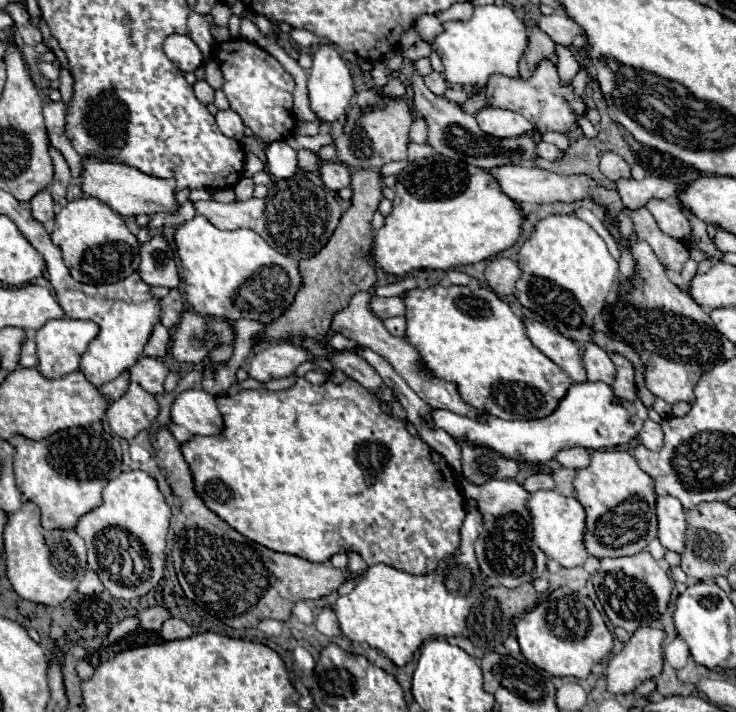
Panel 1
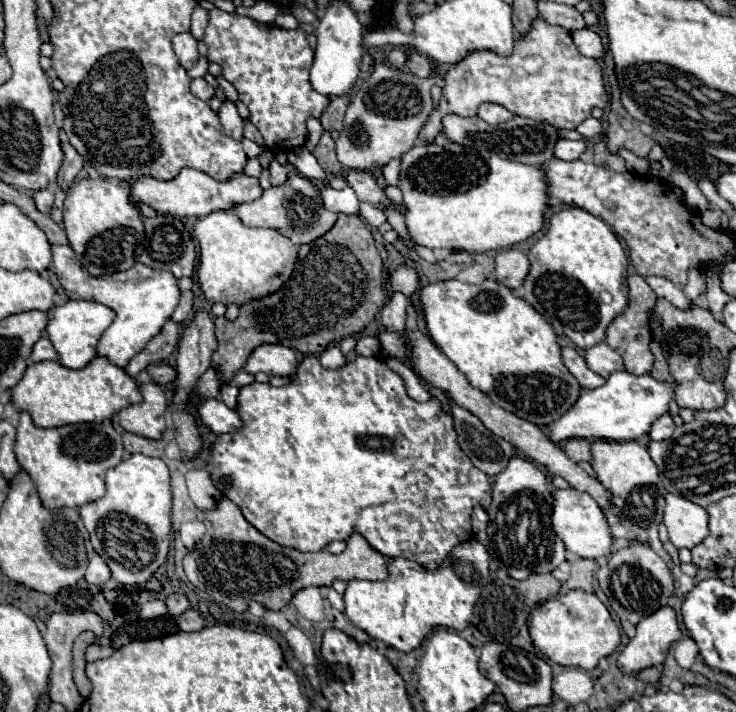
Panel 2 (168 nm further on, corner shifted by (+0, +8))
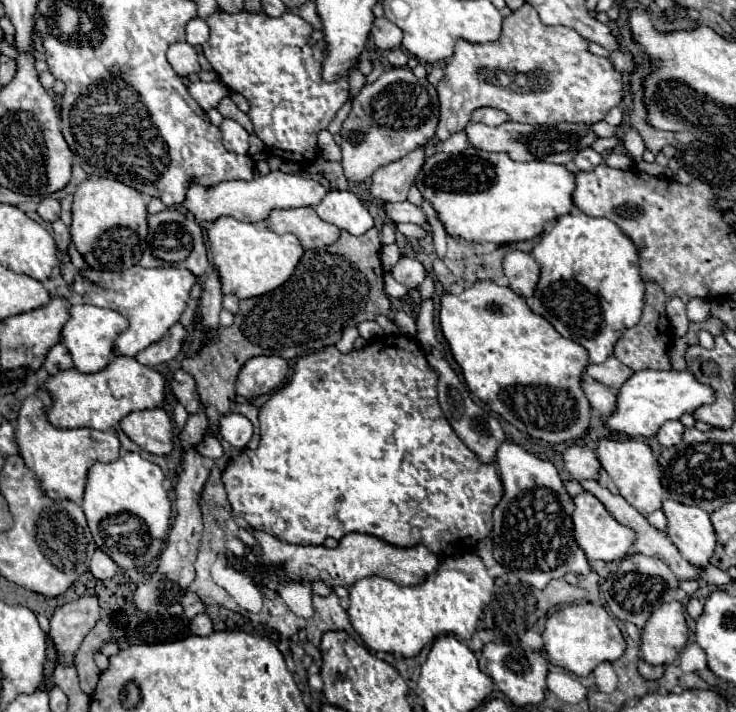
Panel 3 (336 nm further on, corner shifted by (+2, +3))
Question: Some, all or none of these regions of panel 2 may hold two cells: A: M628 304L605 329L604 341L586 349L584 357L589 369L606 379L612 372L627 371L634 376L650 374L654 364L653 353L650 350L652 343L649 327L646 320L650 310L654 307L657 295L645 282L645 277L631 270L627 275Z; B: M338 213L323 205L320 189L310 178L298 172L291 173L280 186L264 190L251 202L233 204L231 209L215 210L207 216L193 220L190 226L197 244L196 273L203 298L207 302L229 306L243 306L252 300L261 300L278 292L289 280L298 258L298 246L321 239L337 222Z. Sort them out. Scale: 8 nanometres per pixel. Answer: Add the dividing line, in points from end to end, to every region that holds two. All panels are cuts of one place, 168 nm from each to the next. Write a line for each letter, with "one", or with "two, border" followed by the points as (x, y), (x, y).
A: two, border (603, 341), (620, 356), (624, 370)
B: two, border (229, 210), (245, 225), (276, 229), (282, 235), (288, 237), (297, 247)

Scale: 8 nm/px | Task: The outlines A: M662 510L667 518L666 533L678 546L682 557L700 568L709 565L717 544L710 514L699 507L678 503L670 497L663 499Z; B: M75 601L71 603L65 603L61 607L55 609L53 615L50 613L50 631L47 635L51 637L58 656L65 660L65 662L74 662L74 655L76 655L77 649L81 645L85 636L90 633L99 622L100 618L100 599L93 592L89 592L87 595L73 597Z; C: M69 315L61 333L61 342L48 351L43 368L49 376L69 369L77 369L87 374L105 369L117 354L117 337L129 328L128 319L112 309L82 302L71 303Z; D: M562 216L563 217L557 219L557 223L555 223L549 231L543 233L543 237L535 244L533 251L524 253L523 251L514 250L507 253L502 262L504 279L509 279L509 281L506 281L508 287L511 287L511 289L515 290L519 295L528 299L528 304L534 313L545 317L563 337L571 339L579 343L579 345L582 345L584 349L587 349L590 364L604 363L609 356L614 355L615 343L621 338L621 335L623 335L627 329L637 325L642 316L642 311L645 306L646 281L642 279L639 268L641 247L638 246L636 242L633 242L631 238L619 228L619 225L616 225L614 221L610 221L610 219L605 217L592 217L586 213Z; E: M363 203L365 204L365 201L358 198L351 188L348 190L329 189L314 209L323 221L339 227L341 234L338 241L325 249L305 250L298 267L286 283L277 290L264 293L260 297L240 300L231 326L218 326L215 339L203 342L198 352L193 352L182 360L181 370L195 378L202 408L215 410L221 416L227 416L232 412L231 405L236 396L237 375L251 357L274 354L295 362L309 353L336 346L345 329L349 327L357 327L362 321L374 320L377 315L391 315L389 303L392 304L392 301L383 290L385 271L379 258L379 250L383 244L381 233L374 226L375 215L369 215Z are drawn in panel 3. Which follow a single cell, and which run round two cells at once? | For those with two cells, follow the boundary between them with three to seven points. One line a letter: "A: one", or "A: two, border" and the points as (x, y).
A: one
B: one
C: two, border (62, 342), (70, 354), (74, 368)
D: two, border (530, 252), (540, 267), (540, 273), (534, 292), (528, 299)
E: two, border (374, 226), (357, 235), (344, 229), (341, 230)

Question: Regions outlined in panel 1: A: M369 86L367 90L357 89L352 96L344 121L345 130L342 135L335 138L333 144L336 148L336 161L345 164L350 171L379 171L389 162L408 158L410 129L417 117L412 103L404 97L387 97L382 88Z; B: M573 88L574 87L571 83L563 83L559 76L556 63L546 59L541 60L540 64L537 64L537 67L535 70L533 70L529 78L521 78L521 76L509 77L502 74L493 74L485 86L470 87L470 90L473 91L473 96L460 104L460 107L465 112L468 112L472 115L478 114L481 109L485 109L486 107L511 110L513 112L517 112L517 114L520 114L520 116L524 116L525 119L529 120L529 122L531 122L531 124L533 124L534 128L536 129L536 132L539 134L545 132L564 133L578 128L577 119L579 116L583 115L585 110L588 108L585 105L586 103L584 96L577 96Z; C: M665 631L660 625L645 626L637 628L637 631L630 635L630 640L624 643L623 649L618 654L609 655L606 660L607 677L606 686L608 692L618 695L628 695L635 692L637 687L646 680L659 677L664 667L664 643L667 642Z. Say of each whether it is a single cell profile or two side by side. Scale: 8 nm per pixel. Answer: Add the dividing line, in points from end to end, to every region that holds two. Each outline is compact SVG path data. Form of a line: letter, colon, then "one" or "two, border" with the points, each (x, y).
A: one
B: one
C: one

